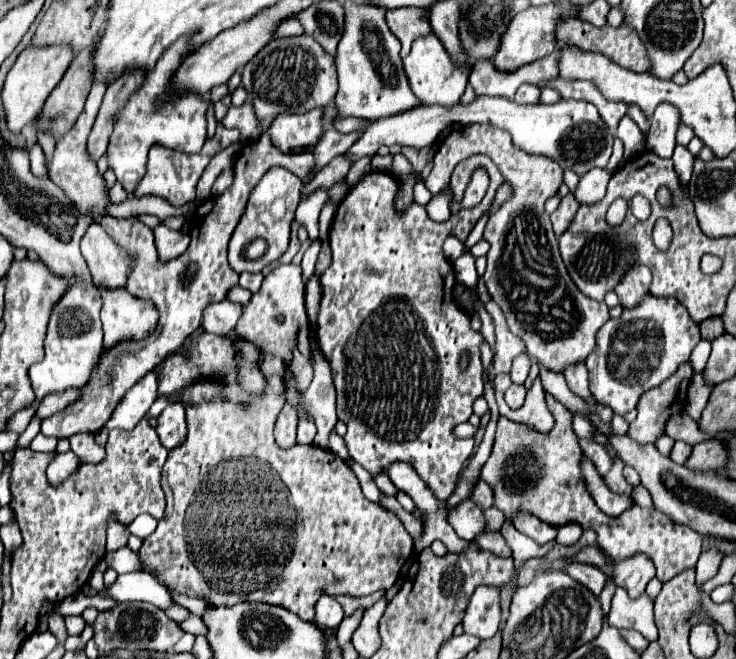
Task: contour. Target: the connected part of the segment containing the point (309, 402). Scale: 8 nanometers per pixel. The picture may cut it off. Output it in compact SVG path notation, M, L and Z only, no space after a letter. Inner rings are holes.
M316 352L314 358L324 360L324 364L316 362L314 380L308 386L308 390L298 394L294 388L286 386L284 396L288 404L292 404L296 410L302 408L302 412L306 412L306 416L316 424L318 436L314 438L314 444L320 444L320 448L328 448L328 434L338 420L336 418L336 388L334 388L328 360L320 352ZM322 366L324 370L318 370Z

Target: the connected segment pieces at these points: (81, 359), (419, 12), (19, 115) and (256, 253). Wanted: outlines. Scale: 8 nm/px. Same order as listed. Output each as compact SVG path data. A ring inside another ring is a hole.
M68 288L62 298L52 306L48 336L44 342L46 356L40 364L30 366L30 380L40 402L50 392L64 392L68 388L80 388L88 380L96 356L102 352L102 320L100 320L100 296L96 290Z
M394 8L386 12L386 22L392 34L402 42L402 58L408 56L416 38L434 34L428 20L428 8Z
M28 46L18 54L2 88L2 106L6 112L6 124L10 132L20 134L22 128L40 114L44 100L50 96L52 88L56 88L56 84L62 80L70 62L72 62L72 50L64 46L46 46L46 48Z
M272 166L264 174L260 184L252 190L244 216L230 238L228 262L236 272L262 272L264 266L276 262L286 252L288 238L290 238L290 224L294 220L294 210L300 202L300 188L302 188L302 180L294 172L282 166ZM276 198L282 198L286 204L286 212L282 218L274 218L270 212L270 206Z

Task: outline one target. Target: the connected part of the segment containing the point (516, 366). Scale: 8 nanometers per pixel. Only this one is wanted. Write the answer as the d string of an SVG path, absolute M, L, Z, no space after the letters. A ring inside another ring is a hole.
M520 354L520 356L516 356L514 358L514 364L512 364L512 372L510 372L510 378L512 378L512 382L524 382L526 380L526 376L528 376L528 370L530 370L530 358L528 358L528 354Z

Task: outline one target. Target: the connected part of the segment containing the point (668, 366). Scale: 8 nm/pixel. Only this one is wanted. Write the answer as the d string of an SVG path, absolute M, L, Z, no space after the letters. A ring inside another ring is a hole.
M648 294L636 308L624 310L620 320L610 320L600 328L596 352L586 360L596 402L624 416L636 408L642 392L676 372L676 368L690 358L698 342L700 324L688 316L688 310L678 300L660 300Z

